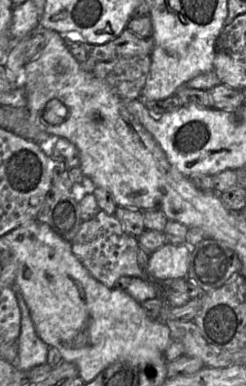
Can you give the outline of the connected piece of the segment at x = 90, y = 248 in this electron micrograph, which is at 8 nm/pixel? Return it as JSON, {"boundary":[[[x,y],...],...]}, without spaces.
{"boundary":[[[100,210],[91,220],[81,224],[71,245],[73,254],[91,276],[109,289],[114,289],[116,281],[124,276],[146,278],[138,263],[138,238],[127,233],[114,215]]]}

